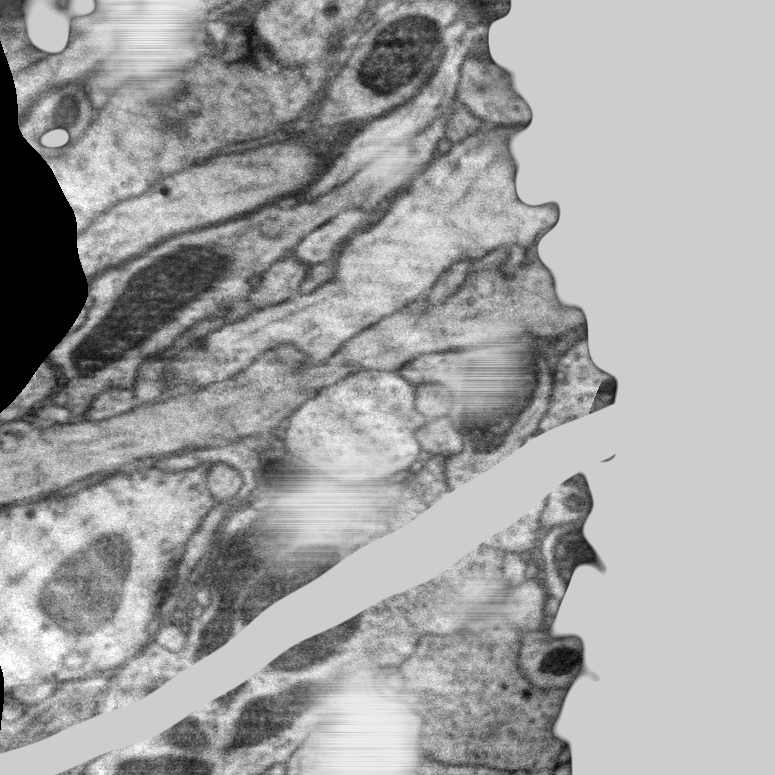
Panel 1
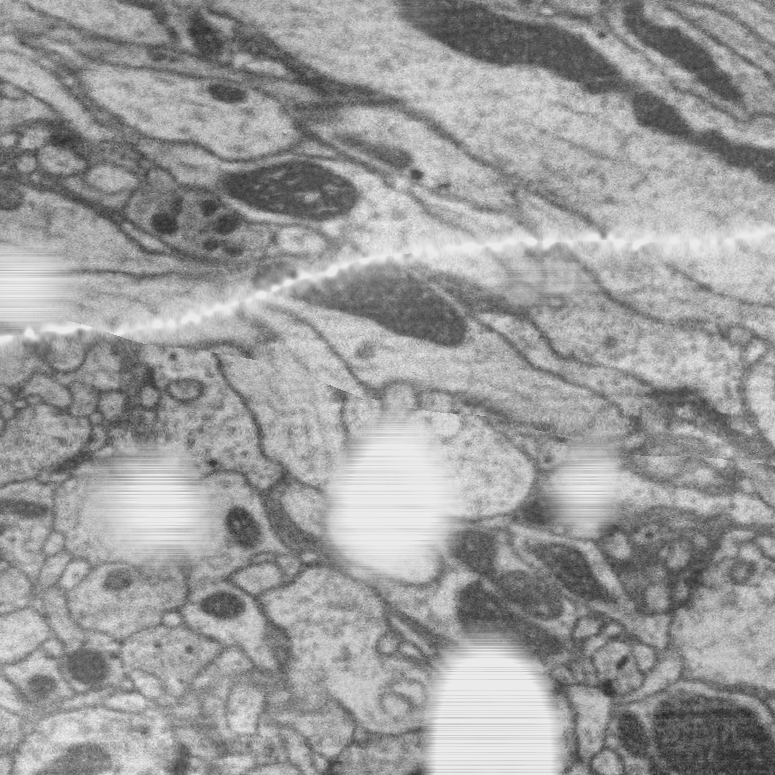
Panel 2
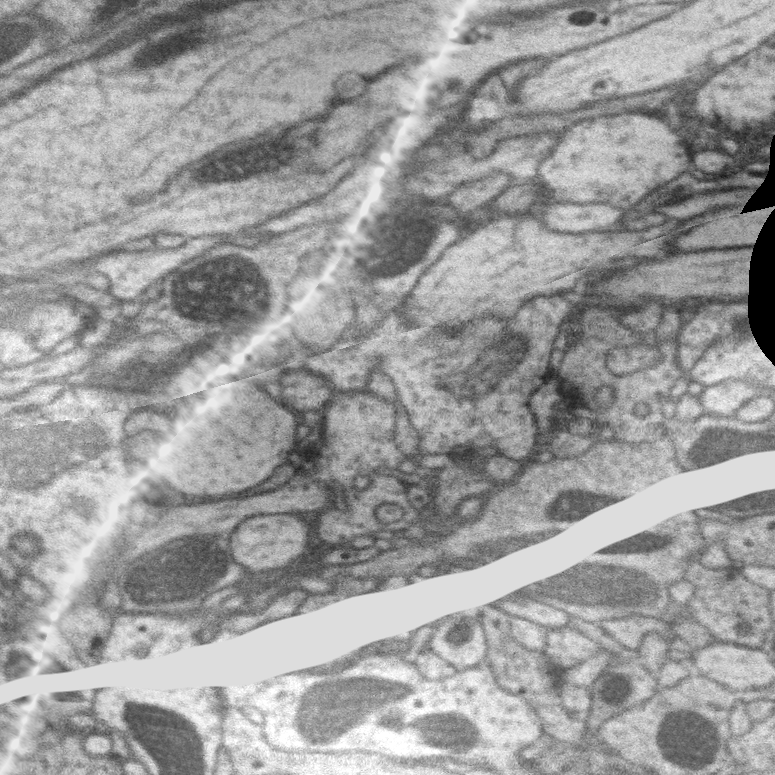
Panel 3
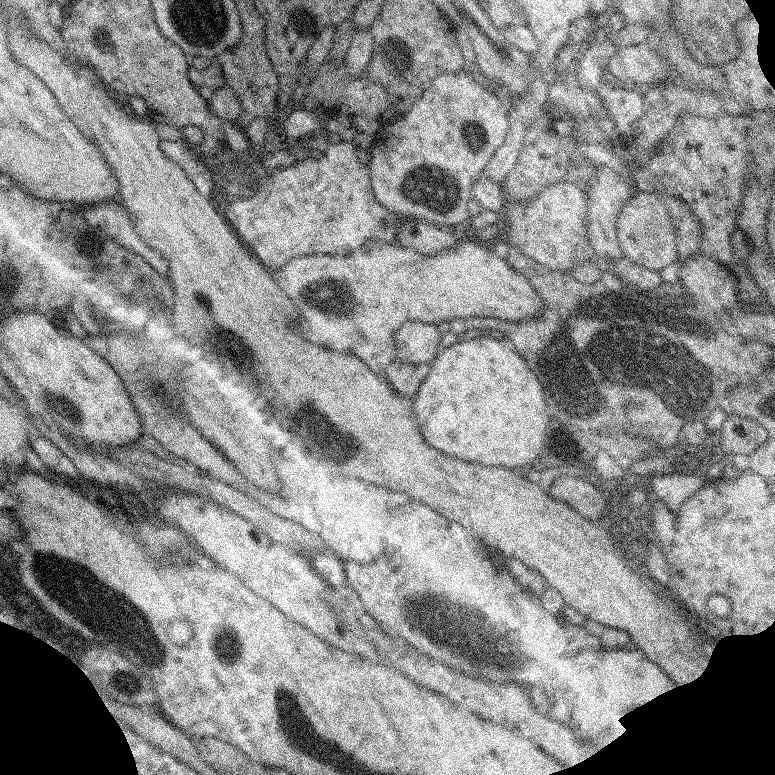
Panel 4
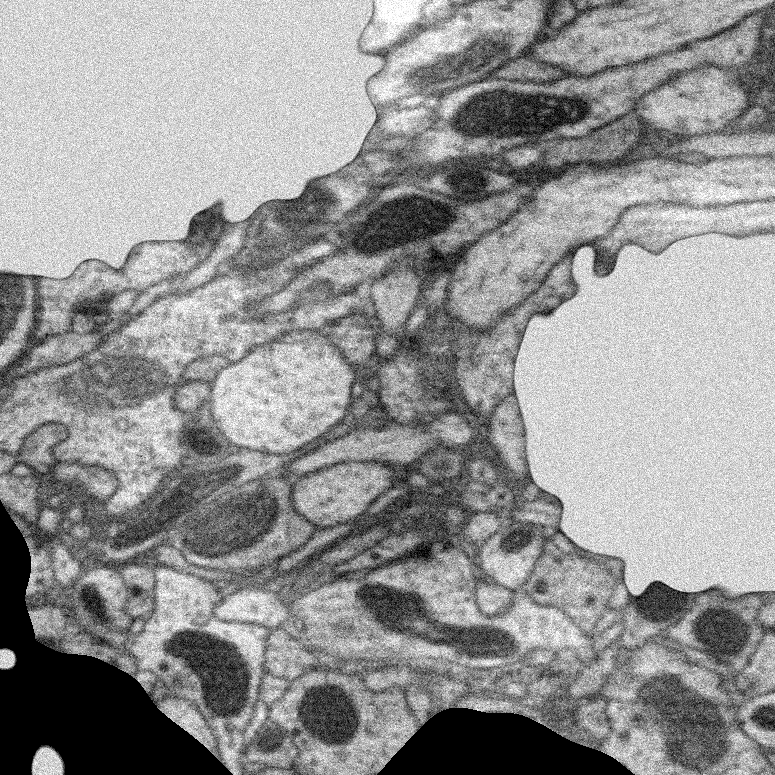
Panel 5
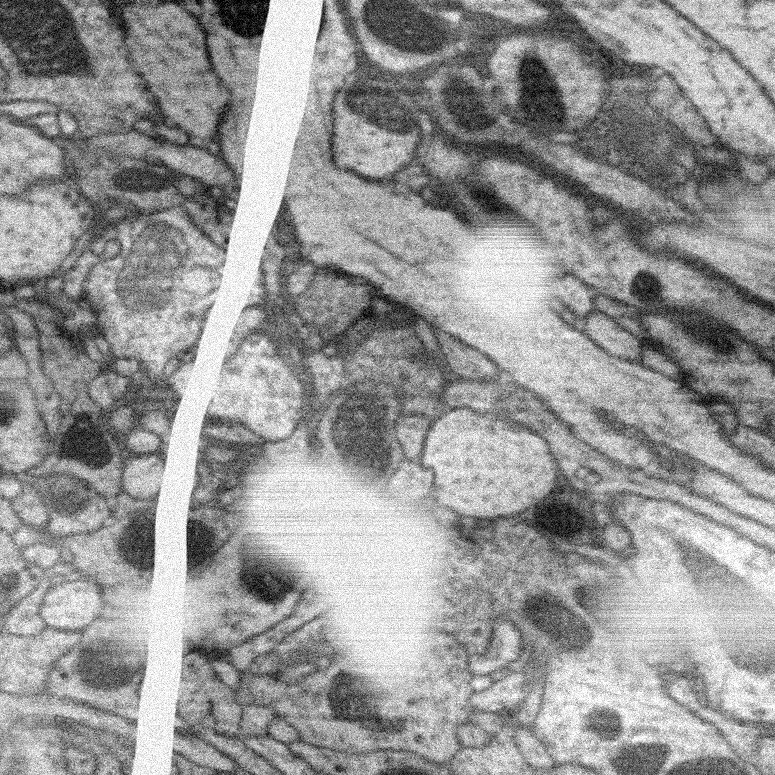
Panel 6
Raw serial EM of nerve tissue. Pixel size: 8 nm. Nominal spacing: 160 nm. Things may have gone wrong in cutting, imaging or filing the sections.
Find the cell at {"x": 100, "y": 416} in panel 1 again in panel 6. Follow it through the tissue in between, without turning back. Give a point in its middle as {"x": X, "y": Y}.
{"x": 745, "y": 439}

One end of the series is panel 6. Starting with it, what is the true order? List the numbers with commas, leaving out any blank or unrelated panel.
6, 1, 4, 2, 5, 3

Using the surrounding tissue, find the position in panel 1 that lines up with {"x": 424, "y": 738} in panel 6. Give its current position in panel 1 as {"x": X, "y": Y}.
{"x": 438, "y": 752}

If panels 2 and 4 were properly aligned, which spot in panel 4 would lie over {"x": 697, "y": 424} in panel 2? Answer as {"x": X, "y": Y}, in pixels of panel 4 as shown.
{"x": 555, "y": 603}

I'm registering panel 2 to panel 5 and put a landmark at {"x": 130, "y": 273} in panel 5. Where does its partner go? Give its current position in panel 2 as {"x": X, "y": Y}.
{"x": 657, "y": 353}

